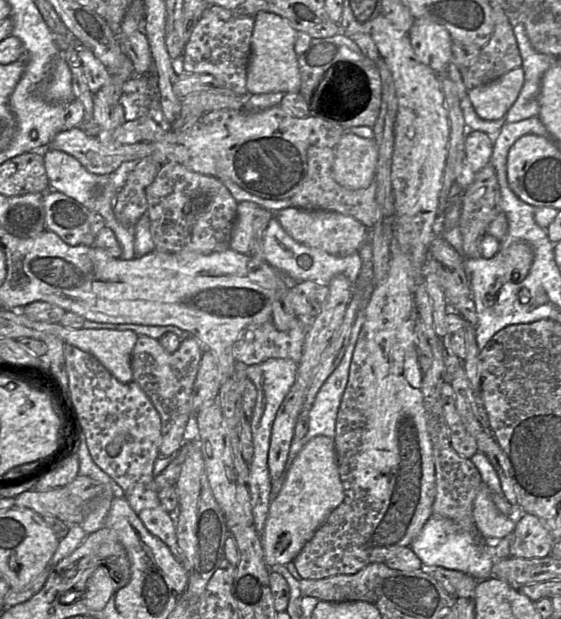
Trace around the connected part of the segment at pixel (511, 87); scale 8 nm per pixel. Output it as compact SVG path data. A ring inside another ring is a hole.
M521 67L511 70L501 77L467 91L475 112L484 120L499 120L506 116L516 101L525 74Z

